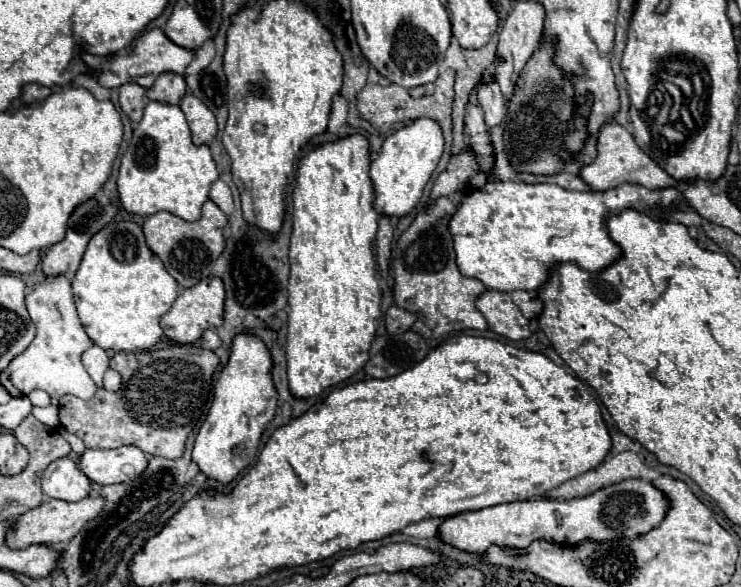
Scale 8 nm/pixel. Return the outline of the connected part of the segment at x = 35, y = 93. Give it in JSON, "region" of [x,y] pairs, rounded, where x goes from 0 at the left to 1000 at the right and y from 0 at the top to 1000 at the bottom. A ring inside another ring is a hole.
{"region":[[[35,143],[30,150],[30,174],[40,177],[40,174],[51,174],[51,170],[59,170],[62,164],[67,164],[67,150],[62,147],[54,147],[54,143]]]}

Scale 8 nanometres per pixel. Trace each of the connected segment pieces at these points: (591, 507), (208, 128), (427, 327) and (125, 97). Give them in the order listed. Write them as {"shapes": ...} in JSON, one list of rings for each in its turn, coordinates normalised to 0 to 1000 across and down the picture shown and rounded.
{"shapes":[[[[850,814],[775,852],[723,848],[691,859],[672,859],[640,872],[621,872],[596,886],[596,893],[591,896],[591,913],[599,927],[640,944],[656,940],[661,927],[672,927],[675,934],[713,934],[721,920],[742,920],[745,927],[769,930],[788,920],[858,920],[864,910],[888,899],[888,893],[899,882],[901,865],[901,845],[893,835],[883,831],[880,821],[866,814]]],[[[251,160],[243,170],[243,184],[251,194],[251,204],[259,221],[262,245],[286,245],[291,232],[291,201],[289,194],[259,160]]],[[[591,337],[559,371],[559,378],[534,412],[534,440],[529,440],[532,521],[548,525],[564,538],[553,562],[564,566],[570,576],[594,576],[629,559],[659,559],[653,538],[640,521],[642,504],[650,501],[656,487],[648,477],[623,470],[615,453],[610,405],[605,395],[605,378],[613,361],[615,348],[607,337]]],[[[167,143],[162,150],[162,184],[178,208],[189,208],[189,201],[192,201],[194,160],[197,160],[197,153],[189,143]]]]}

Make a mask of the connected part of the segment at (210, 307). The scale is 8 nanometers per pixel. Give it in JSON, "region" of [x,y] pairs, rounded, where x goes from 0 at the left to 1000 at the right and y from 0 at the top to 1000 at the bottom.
{"region":[[[278,474],[267,480],[259,491],[251,491],[243,497],[243,504],[235,511],[229,532],[219,538],[216,552],[221,562],[221,572],[240,586],[262,586],[270,579],[273,566],[281,559],[294,559],[300,552],[300,525],[302,525],[302,487],[297,474]]]}

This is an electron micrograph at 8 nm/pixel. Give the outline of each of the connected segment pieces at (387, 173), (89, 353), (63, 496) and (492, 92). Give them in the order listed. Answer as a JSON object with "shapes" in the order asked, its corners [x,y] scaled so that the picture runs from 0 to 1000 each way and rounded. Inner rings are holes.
{"shapes":[[[[564,201],[540,221],[529,225],[510,262],[510,269],[499,283],[499,303],[505,310],[507,341],[505,351],[513,354],[524,368],[545,368],[559,358],[564,348],[575,310],[580,307],[588,279],[599,259],[599,232],[596,218],[588,204]]],[[[124,589],[111,603],[111,620],[116,627],[116,634],[124,641],[124,647],[130,651],[130,658],[138,658],[138,641],[146,630],[146,606],[138,593]]],[[[81,780],[70,787],[57,807],[57,838],[65,848],[105,855],[116,848],[121,835],[124,835],[121,818],[94,780]]],[[[669,136],[648,140],[642,164],[645,164],[645,181],[653,187],[656,215],[659,218],[672,215],[683,194],[683,181],[680,181],[680,167],[677,167],[672,140]]]]}

